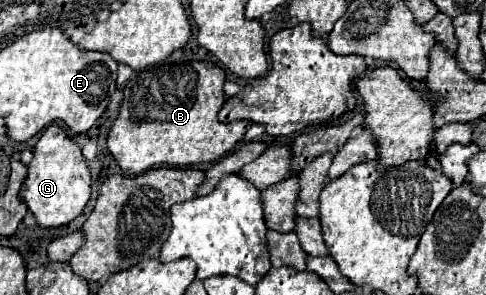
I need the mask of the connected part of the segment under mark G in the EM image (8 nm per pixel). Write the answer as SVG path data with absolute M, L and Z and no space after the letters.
M48 126L36 142L20 198L42 228L56 228L72 222L78 214L82 214L90 200L90 172L86 170L82 150L60 126Z

